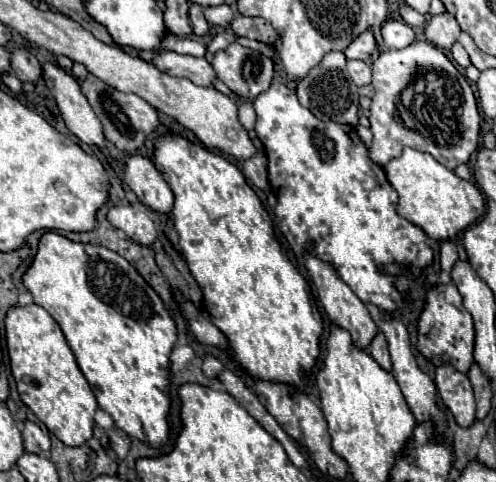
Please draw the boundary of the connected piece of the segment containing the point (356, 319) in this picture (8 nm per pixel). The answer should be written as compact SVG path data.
M306 253L306 269L308 269L310 277L312 277L312 283L314 283L316 291L318 291L320 303L324 305L324 309L326 309L330 321L332 321L336 327L346 329L346 331L352 335L354 347L358 347L358 349L368 349L370 343L372 343L372 339L380 333L380 329L378 329L378 325L374 323L374 319L370 317L366 305L352 293L352 289L348 289L348 285L344 285L344 283L338 279L338 275L336 275L336 271L334 271L332 265L328 265L328 263L316 259L314 255Z

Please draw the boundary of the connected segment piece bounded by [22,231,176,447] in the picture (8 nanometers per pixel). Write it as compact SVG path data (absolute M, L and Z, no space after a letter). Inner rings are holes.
M46 231L38 241L38 251L32 265L22 275L24 287L32 293L34 303L44 307L64 331L64 337L76 357L80 371L96 395L98 405L112 415L118 429L126 431L130 437L136 437L152 447L166 443L168 439L168 369L170 369L170 351L176 343L176 325L168 311L164 309L162 299L154 289L138 275L138 271L118 253L88 243L76 243L66 239L60 233ZM100 297L116 297L116 307L102 301Z

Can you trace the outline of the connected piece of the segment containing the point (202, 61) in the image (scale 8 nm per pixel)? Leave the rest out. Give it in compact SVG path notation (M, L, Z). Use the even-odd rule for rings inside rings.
M162 51L154 55L152 63L168 75L186 77L200 87L212 87L216 79L216 73L212 65L206 61L206 57L192 57L192 55L180 55L174 51Z

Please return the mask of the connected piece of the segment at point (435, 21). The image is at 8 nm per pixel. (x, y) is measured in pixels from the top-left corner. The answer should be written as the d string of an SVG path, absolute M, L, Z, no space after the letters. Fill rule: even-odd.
M450 13L434 15L426 23L426 41L436 45L438 49L448 51L456 43L460 31L462 31L460 25L456 23L456 19Z

